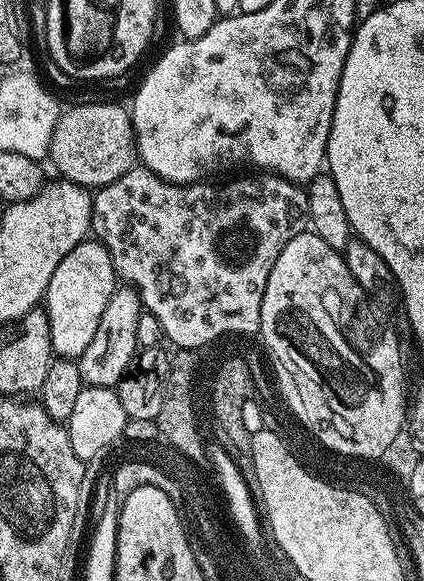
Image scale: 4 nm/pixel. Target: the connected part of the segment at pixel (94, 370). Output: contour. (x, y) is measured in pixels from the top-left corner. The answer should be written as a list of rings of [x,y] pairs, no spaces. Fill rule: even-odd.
[[[130,285],[122,286],[115,290],[114,296],[108,301],[96,325],[96,333],[92,333],[92,339],[88,341],[88,347],[82,355],[77,356],[76,362],[83,384],[117,388],[120,377],[126,372],[127,365],[139,350],[138,322],[141,321],[142,315],[144,316],[144,299],[141,294],[137,295]]]

